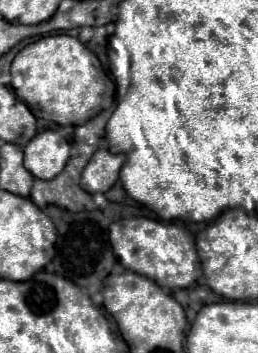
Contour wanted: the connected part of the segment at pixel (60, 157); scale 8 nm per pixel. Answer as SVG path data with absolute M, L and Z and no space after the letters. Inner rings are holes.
M43 130L25 146L25 168L35 178L51 180L65 168L71 156L69 150L69 140L55 130Z

